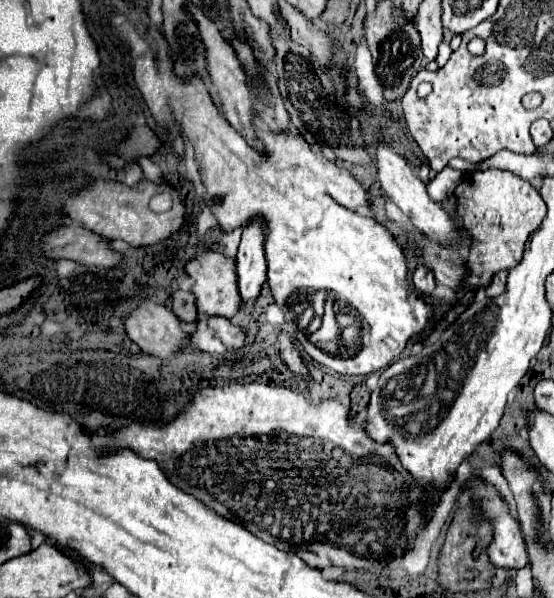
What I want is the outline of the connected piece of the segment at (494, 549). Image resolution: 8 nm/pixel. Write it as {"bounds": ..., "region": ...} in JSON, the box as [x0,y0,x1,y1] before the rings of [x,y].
{"bounds":[474,482,528,568],"region":[[[482,482],[480,488],[474,490],[474,496],[482,502],[484,510],[494,522],[494,540],[488,548],[492,564],[500,568],[524,568],[528,562],[526,544],[518,530],[518,522],[510,516],[500,492],[492,484]]]}

